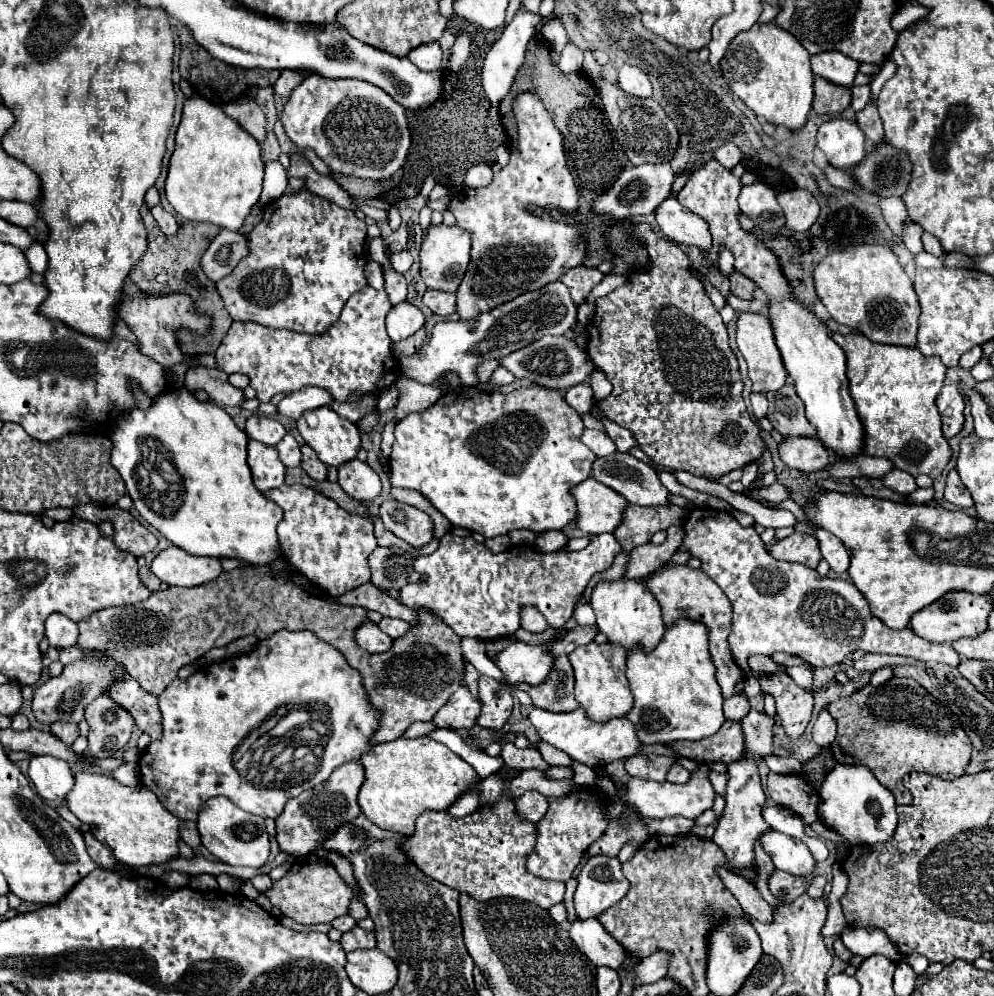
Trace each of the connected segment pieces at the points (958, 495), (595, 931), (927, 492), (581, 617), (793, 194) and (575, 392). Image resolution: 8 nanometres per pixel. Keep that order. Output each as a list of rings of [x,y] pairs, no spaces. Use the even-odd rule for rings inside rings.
[[[952,469],[946,477],[946,489],[944,489],[944,499],[954,503],[956,507],[972,507],[972,497],[964,483],[960,481],[958,473]]]
[[[576,919],[570,925],[570,937],[576,943],[576,947],[594,963],[594,965],[606,965],[616,971],[622,969],[626,959],[626,949],[600,925],[600,921],[594,919]]]
[[[918,488],[913,493],[906,496],[906,498],[915,504],[925,504],[934,498],[934,489],[930,488]]]
[[[580,595],[578,601],[576,601],[576,605],[574,605],[574,619],[576,619],[578,625],[594,625],[596,623],[594,611],[588,605],[588,599],[584,595]]]
[[[790,189],[780,193],[778,201],[786,215],[786,227],[792,231],[808,231],[820,215],[820,203],[810,191]]]
[[[580,383],[580,385],[568,387],[564,393],[564,399],[568,401],[568,405],[572,409],[576,409],[578,415],[586,415],[586,413],[590,413],[590,403],[594,399],[594,393],[588,383]]]

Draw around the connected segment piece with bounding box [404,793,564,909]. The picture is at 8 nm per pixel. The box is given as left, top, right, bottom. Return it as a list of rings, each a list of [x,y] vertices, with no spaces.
[[[502,797],[494,807],[480,807],[468,817],[454,819],[444,811],[428,811],[418,817],[414,835],[404,843],[408,859],[412,859],[428,877],[468,893],[476,901],[496,897],[518,897],[550,909],[564,899],[564,883],[540,879],[526,869],[526,857],[536,839],[536,825],[514,813],[514,799]]]

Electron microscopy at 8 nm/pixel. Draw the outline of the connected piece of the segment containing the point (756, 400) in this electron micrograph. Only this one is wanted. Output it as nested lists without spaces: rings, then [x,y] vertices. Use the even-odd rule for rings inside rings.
[[[752,393],[752,395],[750,395],[750,401],[752,401],[752,413],[754,413],[754,417],[756,417],[756,419],[766,417],[766,409],[768,409],[766,395],[764,395],[764,393]]]

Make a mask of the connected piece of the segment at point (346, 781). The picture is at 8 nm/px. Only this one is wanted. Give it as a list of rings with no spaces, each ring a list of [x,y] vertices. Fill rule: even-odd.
[[[350,761],[344,763],[340,769],[336,769],[324,783],[316,785],[310,791],[300,793],[298,797],[290,799],[284,807],[284,813],[276,819],[276,841],[282,851],[294,855],[294,857],[304,857],[312,853],[316,847],[322,845],[322,841],[340,825],[352,821],[358,813],[358,791],[364,783],[364,767],[360,761]]]

